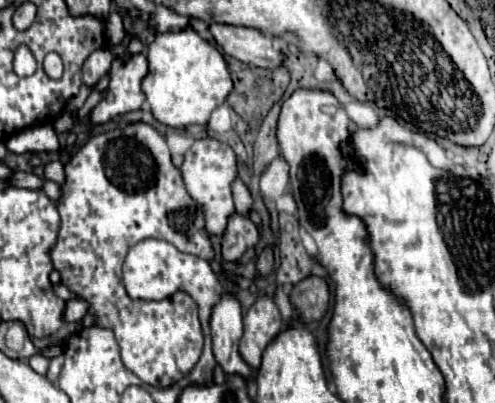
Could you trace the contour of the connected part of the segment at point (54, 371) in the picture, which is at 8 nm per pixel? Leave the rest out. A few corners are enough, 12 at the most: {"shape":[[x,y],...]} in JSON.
{"shape":[[62,356],[50,360],[48,378],[50,382],[58,380],[64,358]]}

